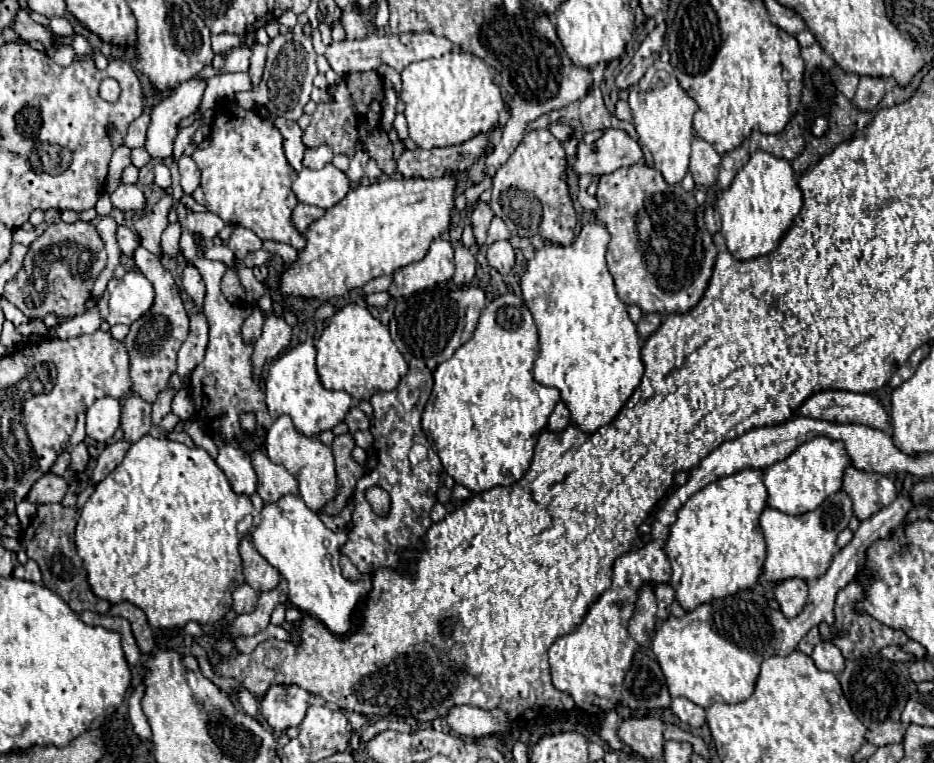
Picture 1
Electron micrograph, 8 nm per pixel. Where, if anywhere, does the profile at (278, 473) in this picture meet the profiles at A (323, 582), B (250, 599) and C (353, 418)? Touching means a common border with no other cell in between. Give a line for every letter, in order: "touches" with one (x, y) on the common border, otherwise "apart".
A: touches (281, 497)
B: apart
C: apart

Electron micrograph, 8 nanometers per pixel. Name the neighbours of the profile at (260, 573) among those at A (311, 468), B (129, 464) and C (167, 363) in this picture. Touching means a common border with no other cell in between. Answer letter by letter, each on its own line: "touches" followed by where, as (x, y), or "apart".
A: apart
B: touches (241, 557)
C: apart

